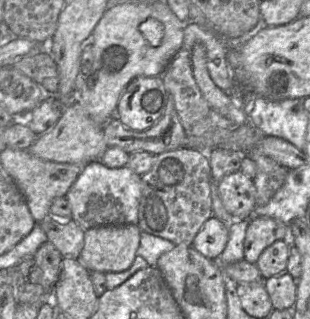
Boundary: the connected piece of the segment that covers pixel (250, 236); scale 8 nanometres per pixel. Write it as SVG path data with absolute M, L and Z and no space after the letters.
M268 216L252 217L244 239L244 260L255 264L264 249L282 239L289 239L288 225Z

